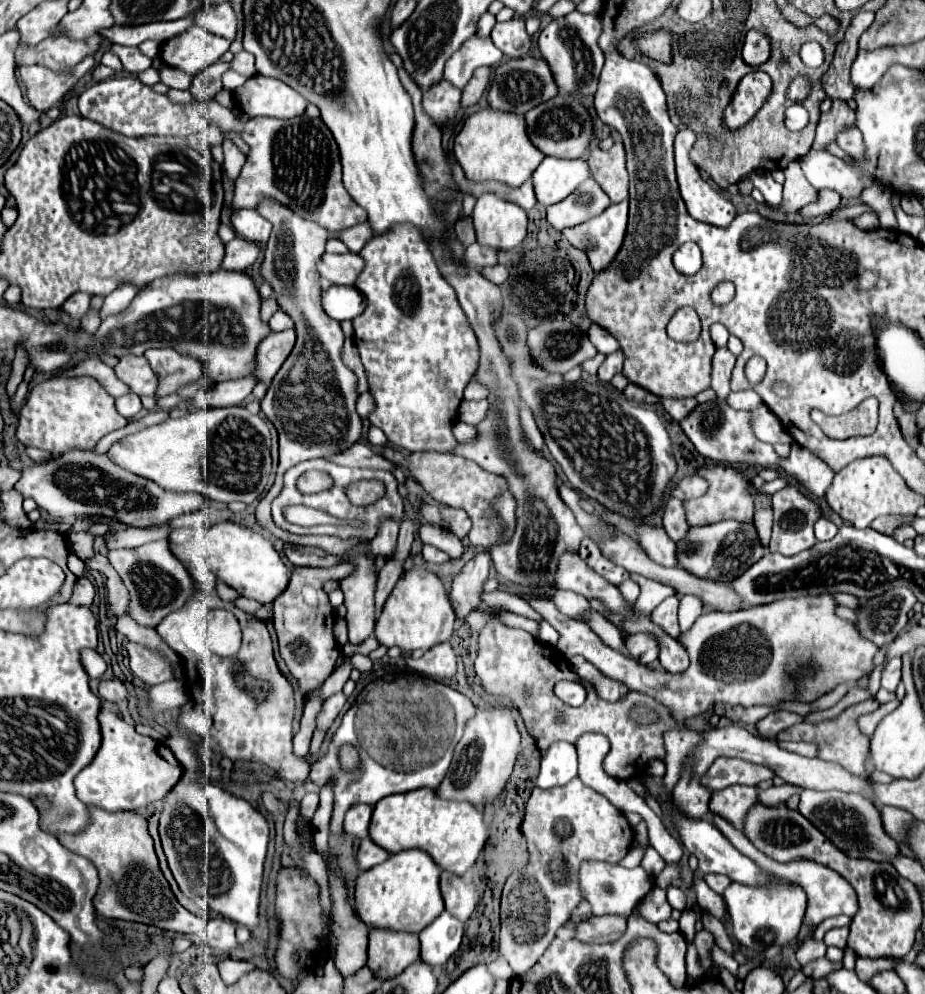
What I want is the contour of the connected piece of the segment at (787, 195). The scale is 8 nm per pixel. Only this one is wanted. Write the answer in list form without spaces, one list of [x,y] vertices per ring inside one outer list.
[[[795,161],[789,163],[789,167],[785,167],[783,173],[785,173],[785,183],[783,183],[783,207],[781,209],[785,213],[799,211],[807,203],[815,201],[817,189],[805,179],[801,167],[795,165]]]

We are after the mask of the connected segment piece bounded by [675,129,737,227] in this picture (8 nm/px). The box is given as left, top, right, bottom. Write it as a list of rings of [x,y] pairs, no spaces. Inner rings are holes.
[[[683,129],[677,133],[677,139],[675,139],[675,165],[677,165],[677,181],[679,181],[679,189],[681,189],[681,197],[687,205],[687,211],[689,215],[695,219],[695,221],[701,221],[701,223],[709,223],[713,227],[729,227],[731,221],[737,217],[737,209],[735,205],[717,189],[713,189],[701,175],[699,175],[699,169],[697,165],[691,161],[689,157],[689,151],[693,149],[693,143],[695,143],[697,135],[691,131],[691,129]]]

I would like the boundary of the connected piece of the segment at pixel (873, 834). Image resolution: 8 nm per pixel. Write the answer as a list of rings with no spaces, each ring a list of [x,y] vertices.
[[[811,791],[801,793],[801,815],[817,825],[831,843],[841,847],[849,857],[865,857],[873,861],[891,861],[893,853],[899,851],[897,843],[885,835],[881,819],[877,819],[877,807],[859,793],[843,791]]]

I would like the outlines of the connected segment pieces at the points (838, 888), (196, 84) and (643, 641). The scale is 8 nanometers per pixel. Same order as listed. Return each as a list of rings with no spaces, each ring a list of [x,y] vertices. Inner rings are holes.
[[[715,817],[715,825],[717,829],[745,855],[749,855],[755,863],[761,863],[761,867],[769,867],[769,871],[775,871],[775,875],[781,875],[783,879],[789,879],[791,883],[803,887],[803,891],[807,893],[807,913],[805,913],[805,921],[807,925],[819,925],[823,919],[827,917],[835,917],[835,915],[847,915],[847,917],[855,917],[855,913],[859,911],[859,903],[857,903],[857,895],[853,891],[853,887],[835,871],[831,871],[829,867],[821,867],[819,863],[807,863],[807,861],[793,861],[793,863],[779,863],[771,857],[767,857],[765,853],[761,853],[757,847],[753,847],[751,841],[747,841],[745,835],[737,835],[737,831],[733,831],[733,827],[729,827],[729,823],[725,823],[725,819],[717,819]]]
[[[213,63],[213,67],[207,67],[205,71],[197,73],[193,83],[191,83],[191,95],[195,101],[209,101],[213,99],[221,89],[223,89],[223,81],[221,75],[229,69],[229,63]]]
[[[627,635],[623,639],[625,639],[625,647],[629,655],[637,659],[639,663],[649,665],[659,657],[659,647],[653,635]]]

